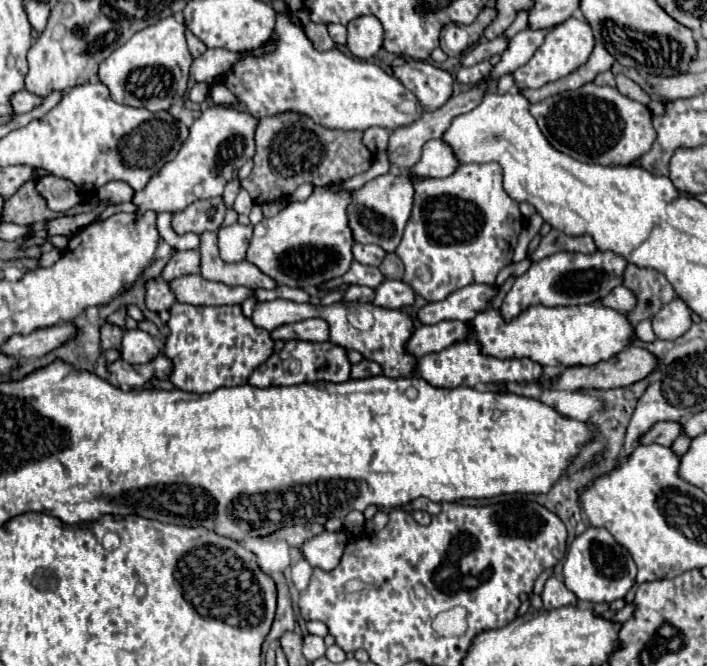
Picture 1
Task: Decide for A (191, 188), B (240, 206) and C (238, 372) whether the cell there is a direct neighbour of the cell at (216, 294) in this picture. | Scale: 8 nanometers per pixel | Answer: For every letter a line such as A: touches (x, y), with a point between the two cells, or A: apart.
A: apart
B: apart
C: touches (207, 305)

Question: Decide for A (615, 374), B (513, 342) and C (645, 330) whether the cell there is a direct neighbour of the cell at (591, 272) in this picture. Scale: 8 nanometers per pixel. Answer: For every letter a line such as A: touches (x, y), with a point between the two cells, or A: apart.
A: apart
B: touches (542, 305)
C: apart

